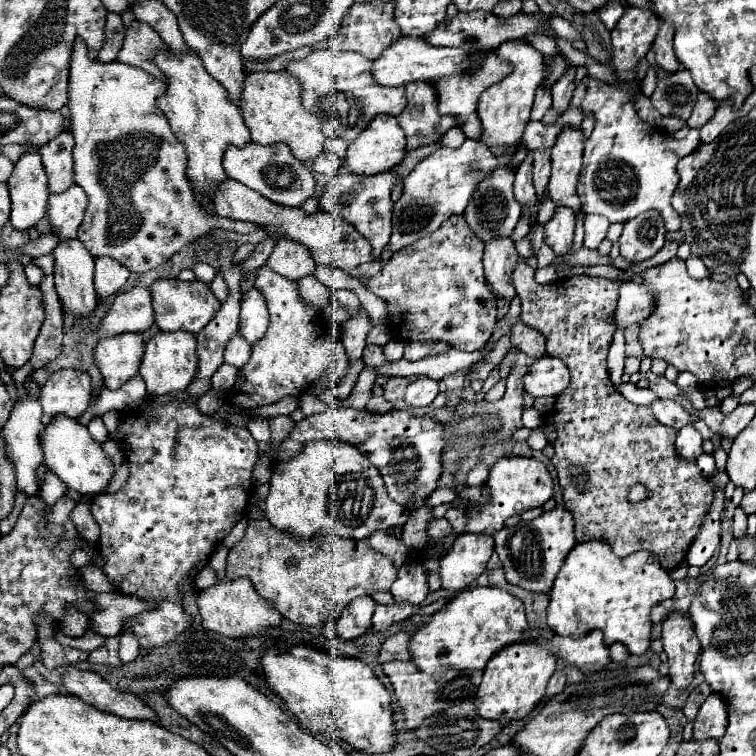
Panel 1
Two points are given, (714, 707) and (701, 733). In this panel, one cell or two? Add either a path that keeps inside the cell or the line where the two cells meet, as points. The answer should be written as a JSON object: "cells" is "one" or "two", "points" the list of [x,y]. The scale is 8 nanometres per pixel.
{"cells":"one","points":[[710,720]]}

